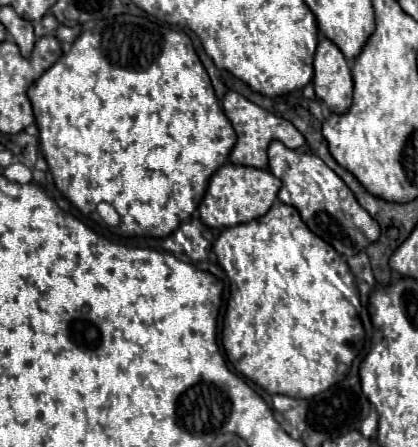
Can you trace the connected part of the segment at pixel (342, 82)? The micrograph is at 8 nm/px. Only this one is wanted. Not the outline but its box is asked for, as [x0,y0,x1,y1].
[313,38,353,112]

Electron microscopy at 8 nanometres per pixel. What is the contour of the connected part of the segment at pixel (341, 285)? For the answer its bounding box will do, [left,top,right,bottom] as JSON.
[213,204,365,398]

